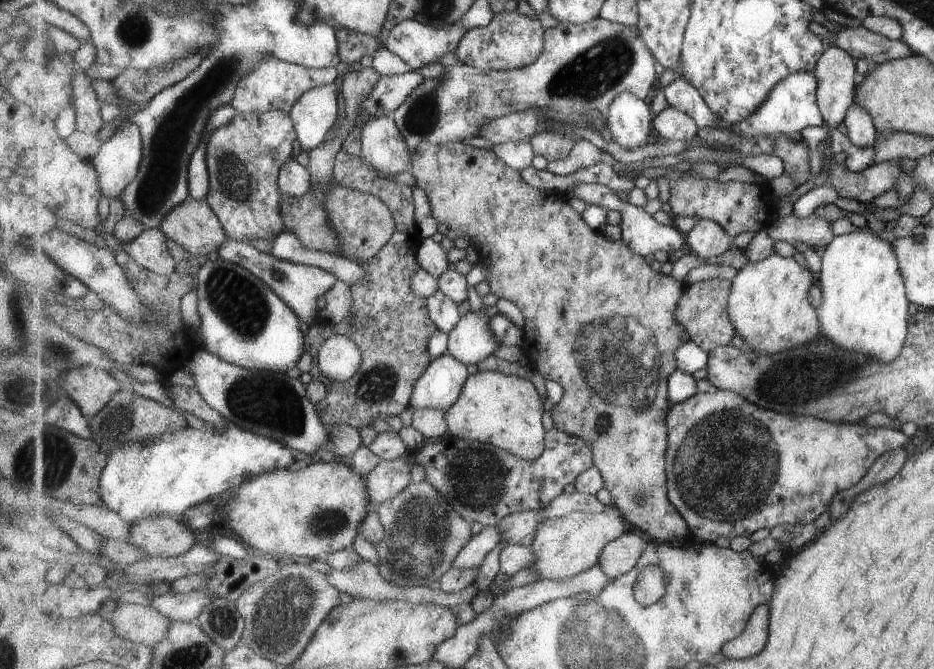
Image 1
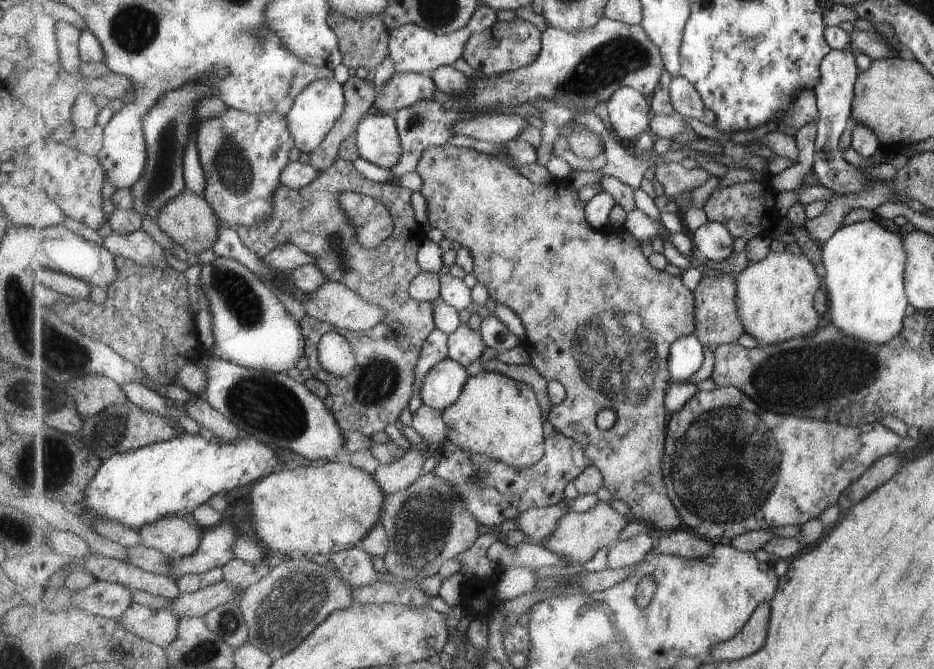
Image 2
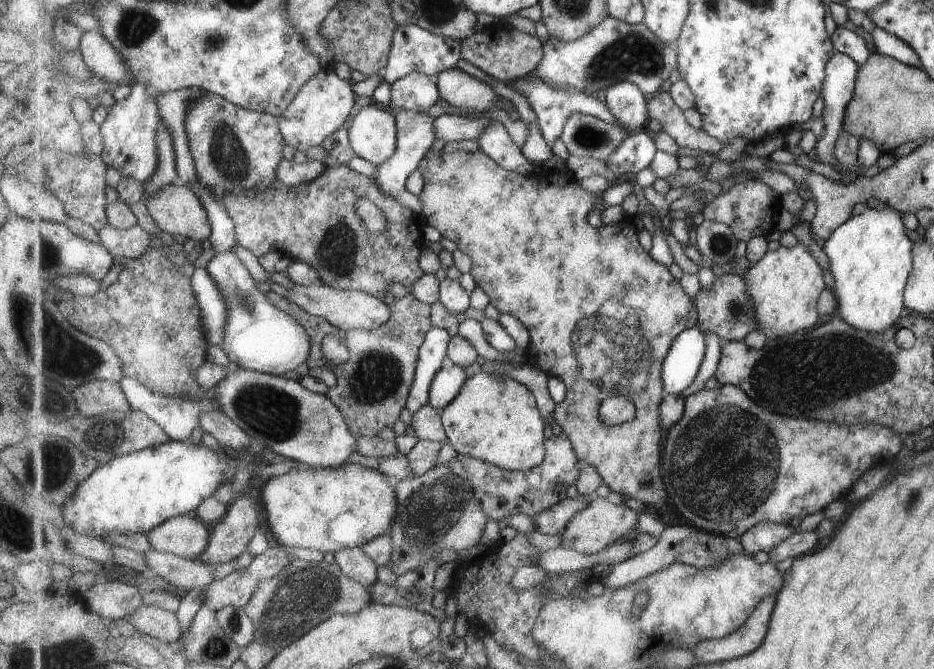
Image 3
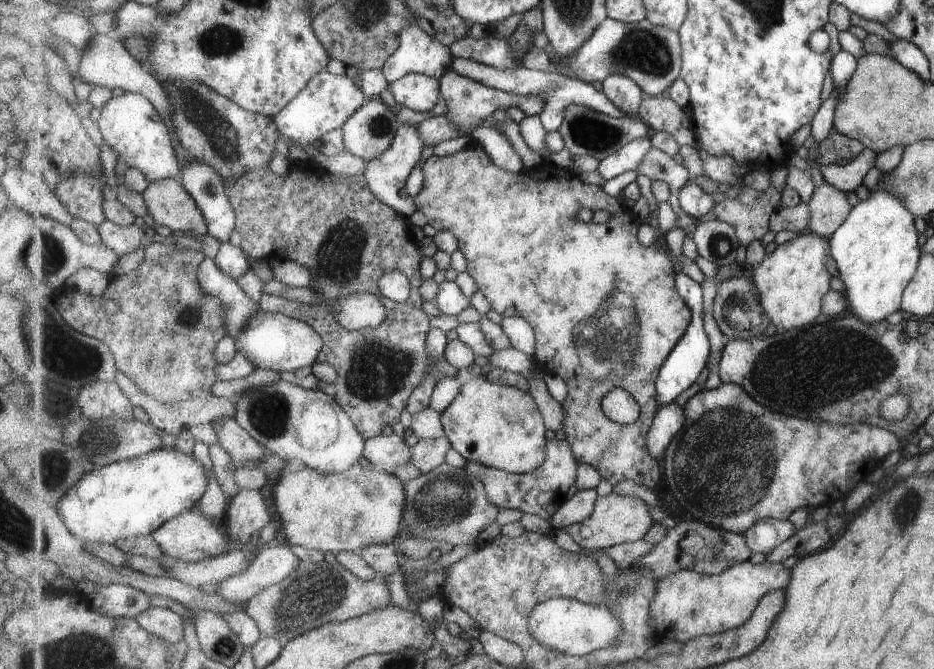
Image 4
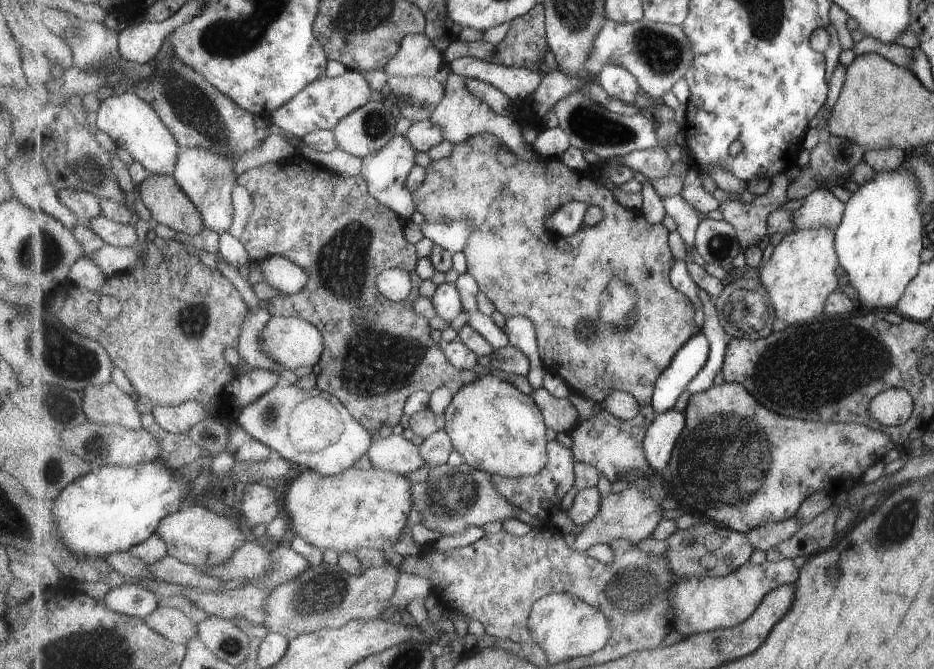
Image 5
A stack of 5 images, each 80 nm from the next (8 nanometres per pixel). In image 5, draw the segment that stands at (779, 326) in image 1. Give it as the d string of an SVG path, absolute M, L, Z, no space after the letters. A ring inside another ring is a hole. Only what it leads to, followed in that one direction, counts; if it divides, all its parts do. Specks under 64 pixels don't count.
M797 229L786 234L760 269L760 280L769 291L779 319L789 324L807 324L826 312L829 295L837 290L839 258L836 230Z

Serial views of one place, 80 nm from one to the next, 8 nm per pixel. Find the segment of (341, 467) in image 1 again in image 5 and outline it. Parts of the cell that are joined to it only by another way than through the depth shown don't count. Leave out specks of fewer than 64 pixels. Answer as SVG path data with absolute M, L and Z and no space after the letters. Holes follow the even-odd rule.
M375 466L368 470L351 467L337 475L322 475L315 469L307 468L298 474L285 491L284 504L289 516L288 523L292 525L290 531L322 551L331 548L339 554L347 551L352 553L359 547L382 551L394 550L399 540L408 535L407 520L415 504L412 497L413 487L414 484L401 473Z

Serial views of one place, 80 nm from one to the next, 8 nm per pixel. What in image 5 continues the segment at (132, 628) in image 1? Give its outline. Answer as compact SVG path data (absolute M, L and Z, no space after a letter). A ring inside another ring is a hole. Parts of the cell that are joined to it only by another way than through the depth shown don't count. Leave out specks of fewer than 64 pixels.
M159 606L145 620L152 629L174 643L187 645L191 639L199 637L198 624L182 610L173 607Z

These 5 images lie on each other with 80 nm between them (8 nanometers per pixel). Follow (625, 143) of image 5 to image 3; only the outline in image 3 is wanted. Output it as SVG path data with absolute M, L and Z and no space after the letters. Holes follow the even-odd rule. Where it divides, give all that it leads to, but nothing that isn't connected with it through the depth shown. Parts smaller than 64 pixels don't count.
M575 113L561 134L562 142L570 154L603 159L632 134L619 123L608 123L593 115Z

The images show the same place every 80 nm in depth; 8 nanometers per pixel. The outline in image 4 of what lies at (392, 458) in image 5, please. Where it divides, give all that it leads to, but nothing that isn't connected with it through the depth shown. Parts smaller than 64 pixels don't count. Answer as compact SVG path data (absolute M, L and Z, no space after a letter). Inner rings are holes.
M377 435L366 440L363 457L367 458L375 467L393 473L397 465L412 462L412 450L404 443L403 436Z

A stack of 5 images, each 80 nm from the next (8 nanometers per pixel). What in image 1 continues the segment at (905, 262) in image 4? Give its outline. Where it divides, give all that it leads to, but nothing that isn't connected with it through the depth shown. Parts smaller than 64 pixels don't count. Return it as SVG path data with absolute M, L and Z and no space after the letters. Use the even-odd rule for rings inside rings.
M853 228L850 233L835 236L833 242L819 252L822 257L822 269L818 281L823 290L823 304L818 310L821 322L819 336L833 338L835 344L847 348L849 352L865 352L873 360L889 364L900 355L904 347L905 332L908 332L907 300L901 282L900 264L897 261L893 244L866 232L863 228Z

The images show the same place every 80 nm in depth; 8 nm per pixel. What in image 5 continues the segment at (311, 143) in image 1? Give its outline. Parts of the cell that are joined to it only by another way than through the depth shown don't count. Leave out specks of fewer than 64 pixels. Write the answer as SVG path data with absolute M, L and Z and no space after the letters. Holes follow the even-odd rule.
M348 69L336 77L320 76L319 79L314 80L301 92L298 92L288 103L278 108L269 118L273 124L289 135L304 139L308 134L325 129L334 129L336 124L343 120L343 117L361 108L373 97L375 95L371 85L362 75L362 72Z

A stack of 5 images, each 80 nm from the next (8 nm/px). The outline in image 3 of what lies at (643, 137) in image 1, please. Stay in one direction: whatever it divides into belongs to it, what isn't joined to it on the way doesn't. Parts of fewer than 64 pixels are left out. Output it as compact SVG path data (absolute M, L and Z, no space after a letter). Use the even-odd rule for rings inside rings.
M618 82L606 90L606 98L617 123L632 133L647 126L649 97L636 84Z

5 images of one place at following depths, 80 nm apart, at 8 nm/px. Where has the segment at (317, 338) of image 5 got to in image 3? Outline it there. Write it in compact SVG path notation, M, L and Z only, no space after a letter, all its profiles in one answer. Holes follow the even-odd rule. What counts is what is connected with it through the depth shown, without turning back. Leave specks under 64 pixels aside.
M235 251L219 254L209 262L207 270L226 300L227 322L222 349L229 360L243 369L282 376L299 368L312 352L312 338L305 325L285 312L269 292L263 292L249 268Z

